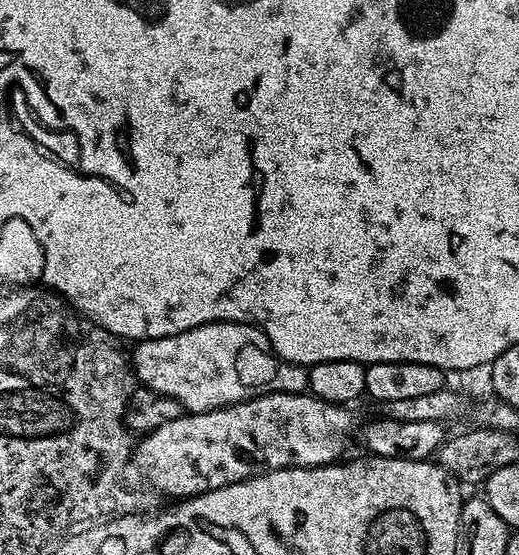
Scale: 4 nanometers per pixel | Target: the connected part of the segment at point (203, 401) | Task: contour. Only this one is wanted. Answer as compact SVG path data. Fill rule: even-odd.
M209 322L171 338L147 338L135 346L138 347L132 350L132 369L137 381L147 390L172 396L183 411L191 414L219 410L221 406L245 402L259 394L301 394L308 386L307 367L284 360L257 326L248 326L245 322Z

